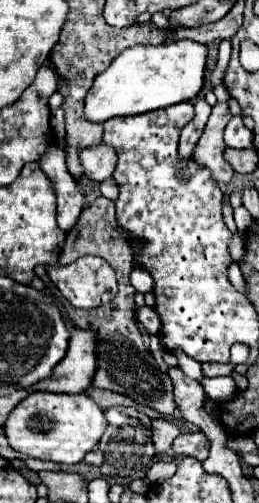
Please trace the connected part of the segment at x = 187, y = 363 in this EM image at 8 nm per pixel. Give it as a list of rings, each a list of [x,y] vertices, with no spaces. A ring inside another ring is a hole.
[[[177,352],[175,356],[177,356],[179,368],[185,372],[185,376],[189,376],[189,378],[193,378],[193,380],[203,378],[203,374],[201,374],[201,364],[199,364],[199,362],[189,360],[189,356],[185,356],[185,354],[181,354],[181,352]]]

